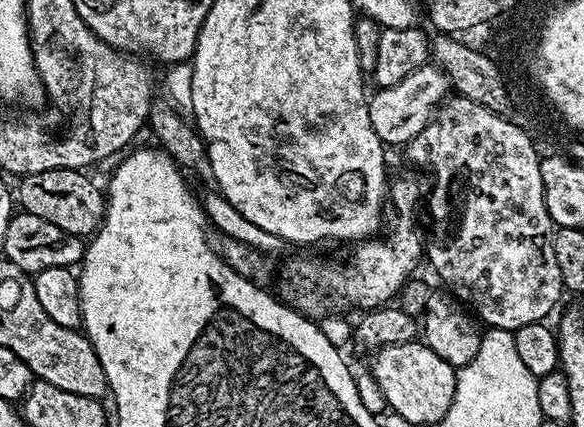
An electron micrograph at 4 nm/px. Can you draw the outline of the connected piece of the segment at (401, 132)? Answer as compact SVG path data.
M434 65L418 67L409 77L405 77L397 85L381 87L370 96L367 108L371 128L377 133L379 140L385 145L411 142L421 129L430 121L433 109L438 107L449 95L449 80L444 71Z

